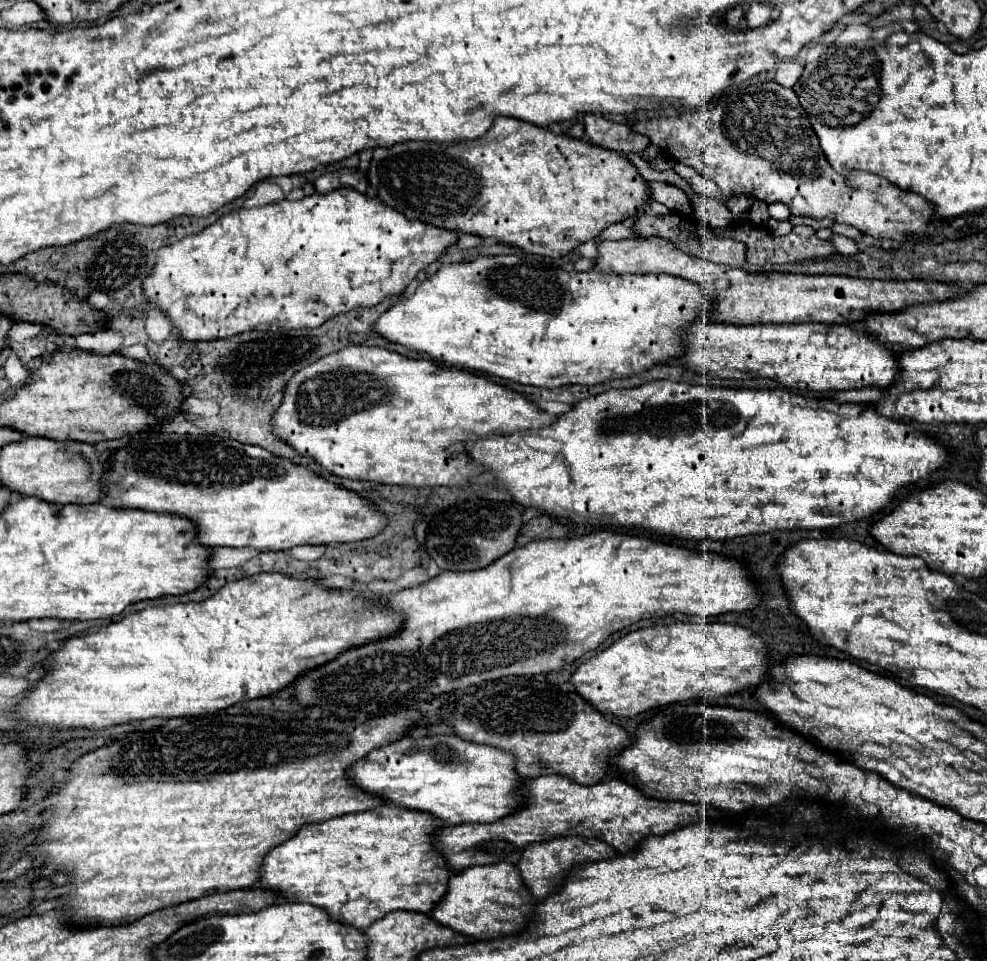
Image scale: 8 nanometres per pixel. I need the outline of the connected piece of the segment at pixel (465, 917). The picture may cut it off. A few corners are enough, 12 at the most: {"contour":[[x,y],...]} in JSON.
{"contour":[[514,864],[452,874],[430,916],[490,940],[524,930],[536,898]]}

